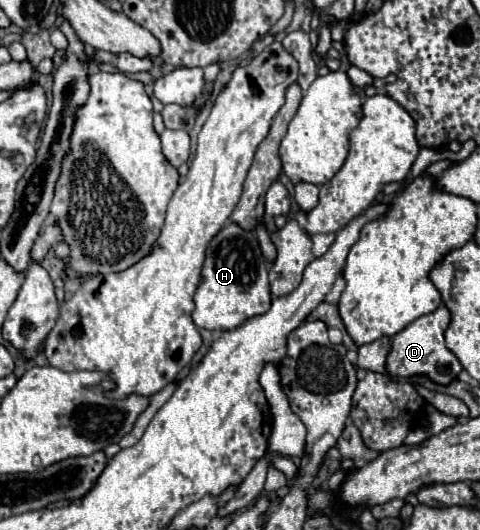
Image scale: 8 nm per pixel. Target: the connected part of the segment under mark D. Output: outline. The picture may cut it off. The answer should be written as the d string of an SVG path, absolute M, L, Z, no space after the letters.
M441 305L437 311L415 319L411 325L407 325L403 331L399 331L391 339L393 349L387 357L387 373L391 377L405 377L405 379L411 375L427 375L435 383L443 383L443 385L457 379L457 375L463 367L461 367L459 359L447 349L445 337L443 337L449 323L451 323L451 313L445 305Z

